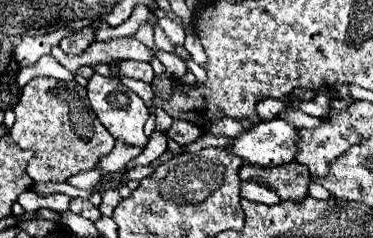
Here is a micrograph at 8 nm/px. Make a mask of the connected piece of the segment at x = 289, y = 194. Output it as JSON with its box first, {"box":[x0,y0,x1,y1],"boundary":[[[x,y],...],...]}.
{"box":[239,161,311,201],"boundary":[[[297,161],[277,167],[259,167],[245,163],[239,171],[239,177],[241,181],[253,181],[275,191],[285,201],[301,201],[307,197],[307,185],[311,183],[309,169]]]}

